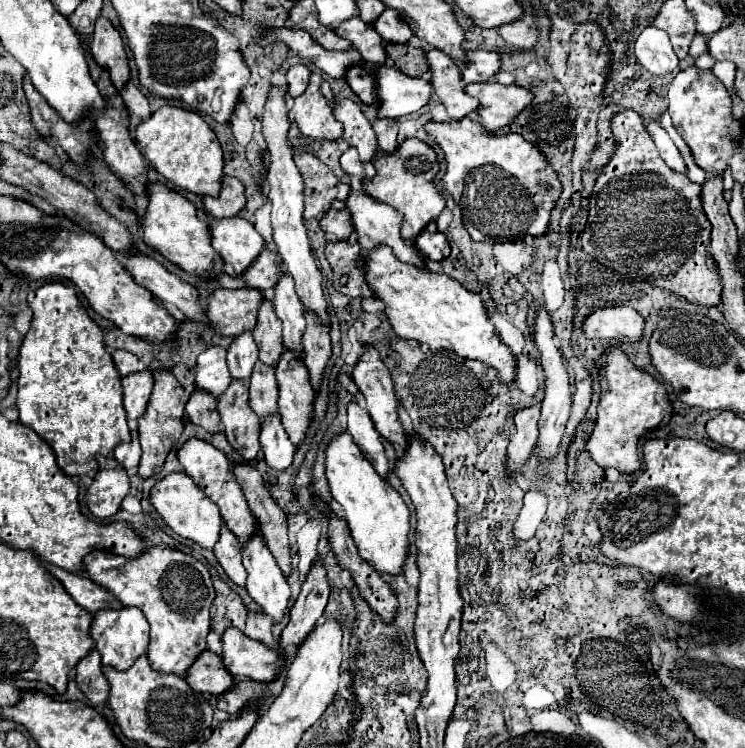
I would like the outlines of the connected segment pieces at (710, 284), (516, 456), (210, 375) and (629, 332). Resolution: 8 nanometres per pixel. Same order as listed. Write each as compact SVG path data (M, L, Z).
M619 110L613 114L611 132L615 136L615 152L597 176L593 194L589 198L589 218L581 238L583 250L619 274L671 290L693 304L721 304L723 284L717 262L711 256L711 222L701 206L701 186L693 184L685 174L679 174L665 164L635 110Z
M533 404L517 410L515 428L511 434L511 442L507 448L507 464L511 470L519 468L531 454L537 442L537 422L541 414L541 404Z
M209 346L207 350L203 350L197 358L197 378L195 378L195 386L201 390L211 392L213 396L221 396L223 390L229 386L231 382L231 374L227 370L227 350L221 346Z
M629 306L601 308L583 320L583 332L587 338L635 342L643 334L643 318Z

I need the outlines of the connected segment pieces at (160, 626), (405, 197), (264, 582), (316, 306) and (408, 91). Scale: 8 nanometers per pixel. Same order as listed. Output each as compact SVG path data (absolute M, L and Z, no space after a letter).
M157 544L141 552L137 558L119 558L119 554L95 550L95 554L87 554L87 562L83 562L83 572L87 576L67 574L63 568L47 562L41 562L41 566L45 566L65 586L71 598L89 612L123 608L123 604L137 606L151 626L147 658L155 670L183 676L205 650L205 638L211 626L209 606L215 600L215 588L207 566L193 556L173 550L167 544Z
M411 138L411 140L405 140L397 146L395 152L387 154L383 150L377 150L373 160L365 163L363 168L363 162L359 160L359 154L355 148L349 148L343 156L341 156L341 168L351 174L351 176L357 176L357 178L365 178L363 180L363 190L373 196L373 198L379 198L381 202L393 206L397 212L403 214L403 226L401 226L401 236L405 240L411 240L415 238L429 222L437 220L437 216L441 214L441 210L445 208L445 198L439 194L439 190L433 186L433 176L435 172L439 170L439 164L437 164L437 156L435 152L431 150L429 144L417 140L417 138Z
M255 530L255 534L243 546L243 566L247 570L245 588L249 596L259 604L263 612L267 612L269 616L273 616L275 622L279 622L285 614L291 592L273 554L263 542L261 530Z
M273 84L269 92L269 100L265 104L263 114L263 134L267 140L269 150L269 200L273 204L271 210L271 226L273 226L273 240L277 244L277 252L285 262L285 268L293 274L295 290L307 310L313 310L321 324L329 324L327 316L327 302L323 298L321 290L321 272L315 266L315 260L311 256L311 246L307 240L307 230L303 226L303 178L291 158L291 146L287 142L287 130L289 130L289 110L285 102L287 88L285 84Z
M381 64L373 72L377 92L377 118L397 120L413 114L429 102L431 82L411 78L393 66Z

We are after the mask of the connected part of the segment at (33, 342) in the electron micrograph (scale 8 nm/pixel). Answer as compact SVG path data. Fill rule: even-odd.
M61 282L43 284L39 290L29 292L27 304L33 310L31 328L23 338L19 348L17 366L17 408L19 422L33 428L57 456L57 464L69 476L95 476L97 472L97 454L111 454L119 442L127 442L129 426L123 410L123 388L121 376L113 364L111 354L105 348L101 328L89 318L87 310L79 304L73 288L63 286Z

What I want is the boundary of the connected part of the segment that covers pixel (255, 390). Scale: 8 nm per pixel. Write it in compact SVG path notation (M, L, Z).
M255 366L249 382L249 406L253 412L263 420L265 416L273 414L277 410L277 382L275 382L275 370L269 366Z

